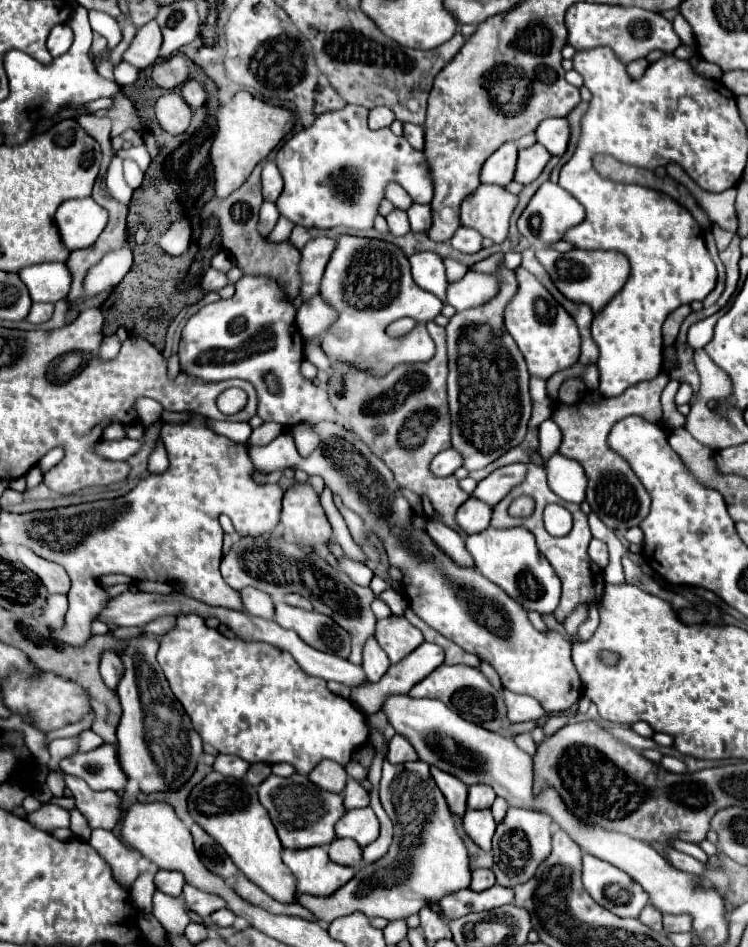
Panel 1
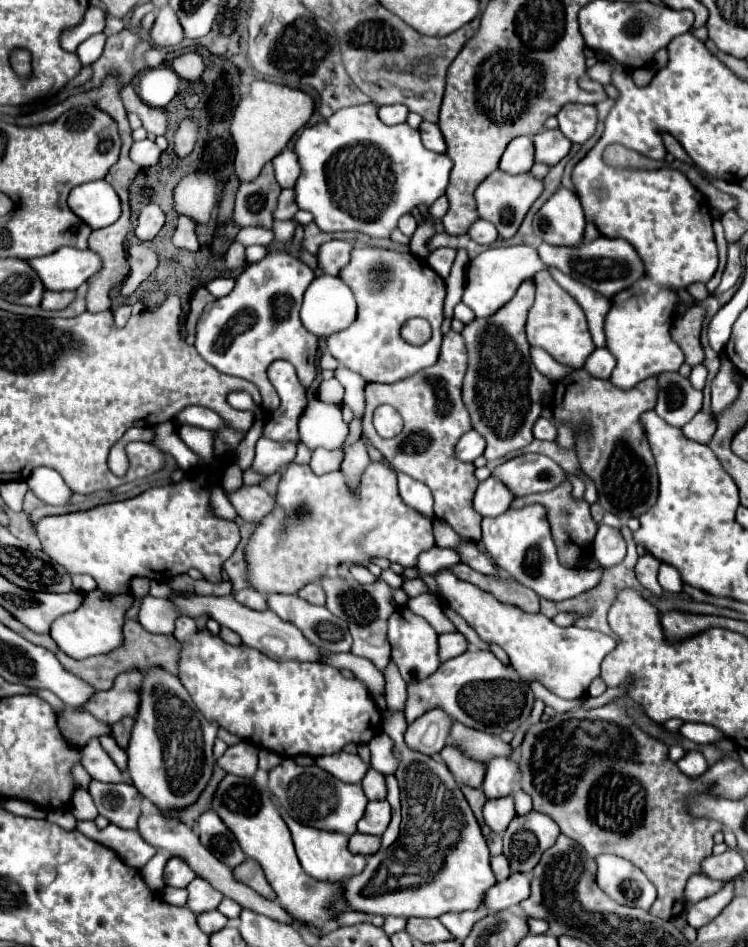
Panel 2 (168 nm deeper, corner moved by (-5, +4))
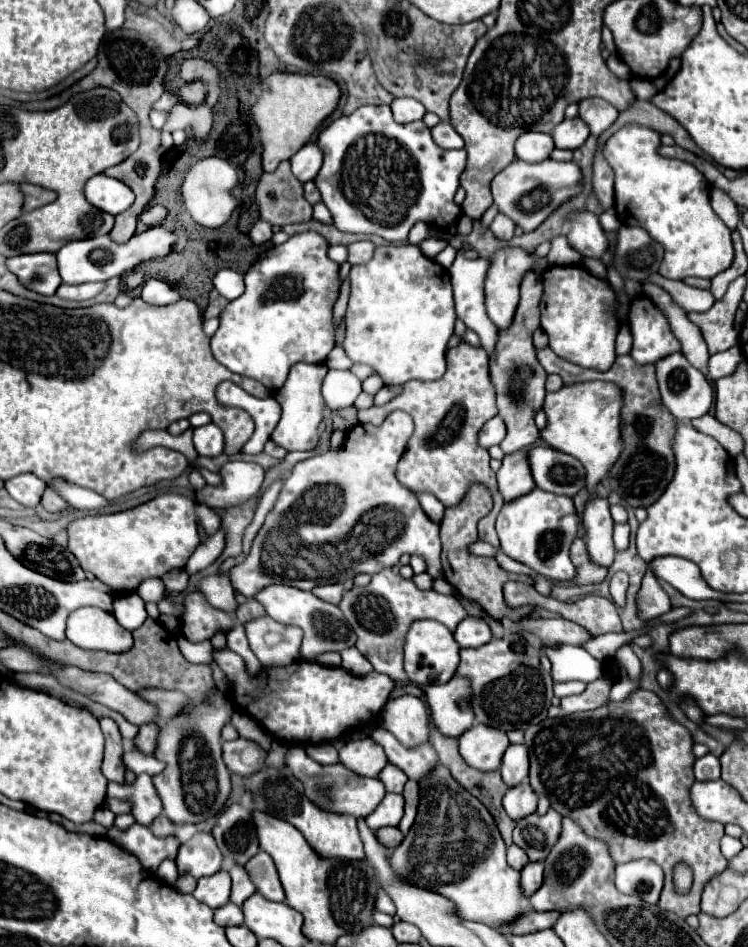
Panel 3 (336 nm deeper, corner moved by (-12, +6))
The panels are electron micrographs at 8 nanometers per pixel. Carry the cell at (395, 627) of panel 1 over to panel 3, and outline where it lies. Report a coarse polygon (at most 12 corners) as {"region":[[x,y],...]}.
{"region":[[413,621],[405,673],[415,685],[453,677],[459,647],[439,621]]}

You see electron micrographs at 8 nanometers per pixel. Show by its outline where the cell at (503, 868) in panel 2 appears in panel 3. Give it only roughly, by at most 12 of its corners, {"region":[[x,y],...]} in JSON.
{"region":[[517,845],[507,849],[509,867],[521,871],[527,865],[525,851]]}

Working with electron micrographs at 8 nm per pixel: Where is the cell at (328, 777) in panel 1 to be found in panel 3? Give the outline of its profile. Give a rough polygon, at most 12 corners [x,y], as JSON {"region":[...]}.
{"region":[[367,737],[343,745],[339,763],[361,777],[387,765],[383,747]]}

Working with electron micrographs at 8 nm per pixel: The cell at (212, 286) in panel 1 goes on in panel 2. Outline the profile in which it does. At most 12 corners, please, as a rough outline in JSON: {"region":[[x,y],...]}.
{"region":[[234,241],[226,253],[226,267],[244,265],[246,247]]}

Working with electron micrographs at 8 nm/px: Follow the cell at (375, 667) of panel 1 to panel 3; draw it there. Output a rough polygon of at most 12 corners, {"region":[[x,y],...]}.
{"region":[[389,699],[379,723],[407,747],[429,737],[427,705]]}

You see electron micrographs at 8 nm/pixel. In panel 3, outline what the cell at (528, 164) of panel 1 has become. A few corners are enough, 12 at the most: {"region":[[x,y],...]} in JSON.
{"region":[[579,117],[565,119],[551,131],[557,149],[573,151],[589,129]]}

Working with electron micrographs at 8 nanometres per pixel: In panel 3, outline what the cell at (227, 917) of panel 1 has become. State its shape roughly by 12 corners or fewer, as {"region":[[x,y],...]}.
{"region":[[231,867],[233,889],[229,901],[243,905],[255,887],[243,867]]}

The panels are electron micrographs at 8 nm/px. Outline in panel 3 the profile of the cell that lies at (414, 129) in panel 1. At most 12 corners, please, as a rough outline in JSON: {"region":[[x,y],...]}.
{"region":[[449,123],[431,127],[443,149],[463,149],[461,135]]}

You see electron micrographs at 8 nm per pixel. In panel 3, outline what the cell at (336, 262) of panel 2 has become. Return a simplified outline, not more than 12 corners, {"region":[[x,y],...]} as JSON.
{"region":[[371,241],[347,245],[347,263],[367,263],[373,257]]}

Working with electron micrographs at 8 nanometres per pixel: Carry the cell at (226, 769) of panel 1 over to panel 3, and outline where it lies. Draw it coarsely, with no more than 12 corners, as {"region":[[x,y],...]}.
{"region":[[253,741],[223,743],[231,773],[249,777],[263,769],[267,751]]}

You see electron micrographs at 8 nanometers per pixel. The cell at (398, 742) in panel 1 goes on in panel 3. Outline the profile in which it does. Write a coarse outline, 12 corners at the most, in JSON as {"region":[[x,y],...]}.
{"region":[[469,683],[425,687],[431,725],[461,737],[473,725]]}

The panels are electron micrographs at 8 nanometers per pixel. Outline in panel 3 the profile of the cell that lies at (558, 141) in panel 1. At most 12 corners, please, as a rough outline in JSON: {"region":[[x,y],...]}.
{"region":[[583,99],[579,117],[595,137],[619,111],[603,99]]}

